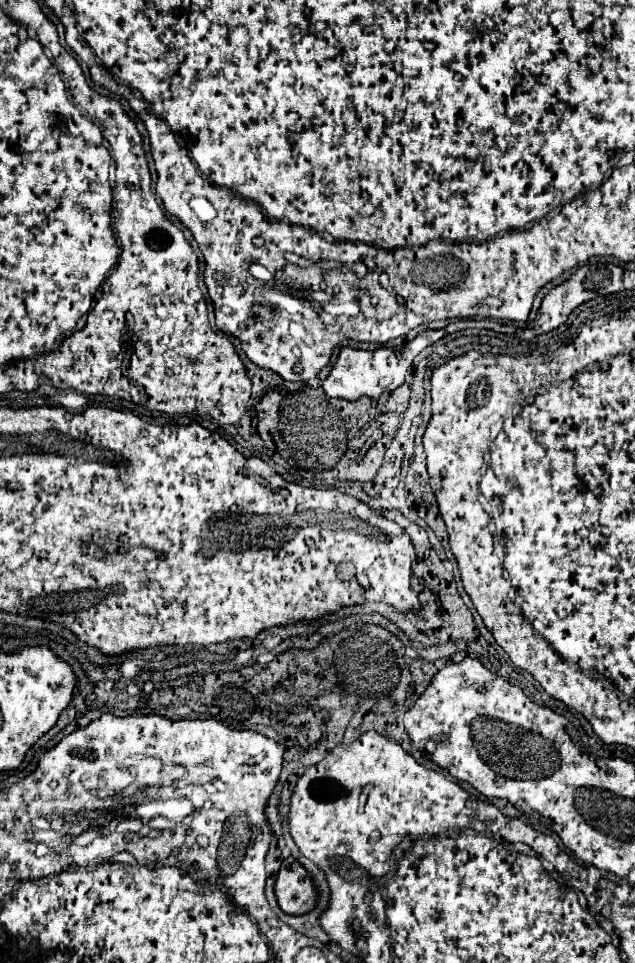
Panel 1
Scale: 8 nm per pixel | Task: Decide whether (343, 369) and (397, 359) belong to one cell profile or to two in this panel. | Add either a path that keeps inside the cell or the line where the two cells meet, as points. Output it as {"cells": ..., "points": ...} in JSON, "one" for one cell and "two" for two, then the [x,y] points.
{"cells":"one","points":[[343,371],[388,372]]}

